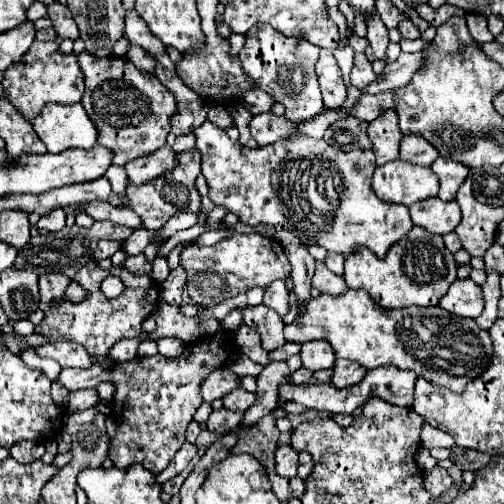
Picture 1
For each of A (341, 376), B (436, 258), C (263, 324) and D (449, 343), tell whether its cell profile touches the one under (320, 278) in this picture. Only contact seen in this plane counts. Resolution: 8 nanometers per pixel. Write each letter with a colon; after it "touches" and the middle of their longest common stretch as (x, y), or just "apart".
A: apart
B: touches (345, 282)
C: apart
D: touches (333, 294)

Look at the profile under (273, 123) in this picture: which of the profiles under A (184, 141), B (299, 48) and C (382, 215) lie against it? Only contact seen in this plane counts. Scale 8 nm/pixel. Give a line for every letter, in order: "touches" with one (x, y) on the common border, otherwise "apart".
A: apart
B: touches (291, 119)
C: touches (276, 141)

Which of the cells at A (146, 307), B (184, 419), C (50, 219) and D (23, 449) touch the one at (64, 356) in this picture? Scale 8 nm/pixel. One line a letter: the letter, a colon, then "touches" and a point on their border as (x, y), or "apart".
A: touches (74, 342)
B: touches (78, 367)
C: apart
D: apart

